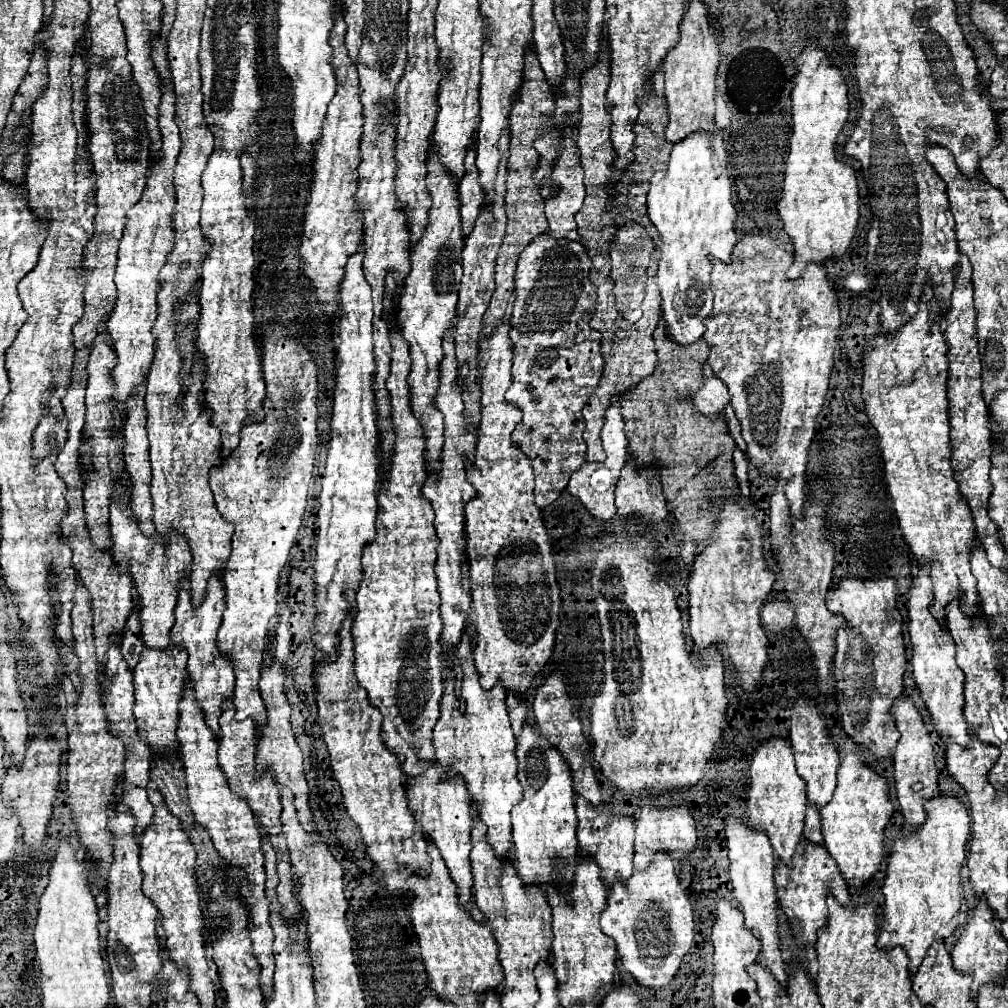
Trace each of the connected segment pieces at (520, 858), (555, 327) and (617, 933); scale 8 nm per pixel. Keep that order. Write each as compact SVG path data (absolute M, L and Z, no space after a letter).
M523 722L515 748L519 762L517 778L523 786L523 800L511 810L517 872L525 882L541 882L541 886L547 886L547 882L553 878L553 858L563 858L563 862L569 864L573 862L571 858L577 856L573 778L569 776L565 758L561 758L559 750L549 746L549 740L543 738L541 730L537 730L537 724Z
M549 232L539 234L521 254L515 272L515 304L509 336L513 340L515 356L513 356L513 384L507 390L505 398L517 404L523 410L521 424L513 430L513 442L521 446L521 450L531 458L533 474L535 474L535 504L543 510L553 504L561 492L565 490L571 474L585 464L587 446L583 440L585 422L581 410L585 402L591 398L595 388L599 386L599 378L603 372L603 356L601 356L601 332L589 326L589 320L595 312L597 294L589 280L591 258L581 242L573 240L553 240Z
M659 850L645 870L635 870L625 882L613 882L607 890L607 906L601 912L601 930L617 944L623 966L641 986L665 986L677 974L683 956L693 946L693 908L679 886L673 860Z

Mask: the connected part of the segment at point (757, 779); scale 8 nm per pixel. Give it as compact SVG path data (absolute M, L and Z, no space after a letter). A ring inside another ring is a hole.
M769 738L763 742L751 762L751 788L747 800L747 820L753 828L759 828L769 834L771 846L775 848L777 856L783 862L791 862L797 842L803 834L803 820L805 820L805 782L797 774L793 766L793 748L789 746L787 738Z

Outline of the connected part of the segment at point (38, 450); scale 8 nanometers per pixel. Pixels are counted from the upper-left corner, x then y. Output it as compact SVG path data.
M53 416L49 418L41 418L41 424L37 426L33 438L35 438L35 450L33 450L33 456L35 458L43 458L45 454L49 454L49 448L51 446L63 446L65 440L67 440L67 430L65 430L67 422L61 420L57 422Z

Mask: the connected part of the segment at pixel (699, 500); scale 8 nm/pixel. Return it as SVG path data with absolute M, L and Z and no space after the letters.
M661 318L655 330L655 350L659 356L657 370L621 396L625 434L639 466L647 466L655 460L661 464L663 494L669 506L673 506L671 512L677 518L677 528L699 548L699 542L709 536L711 524L715 524L715 504L707 498L707 490L737 488L731 458L735 442L723 418L707 420L693 406L693 394L705 380L703 366L709 358L709 344L703 342L703 338L689 346L673 342L673 338L665 334L665 320Z

